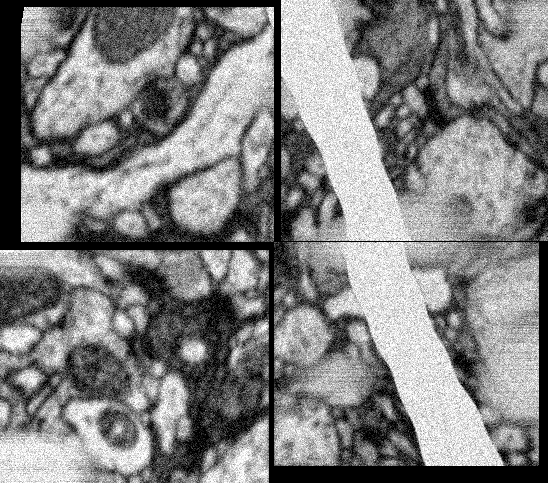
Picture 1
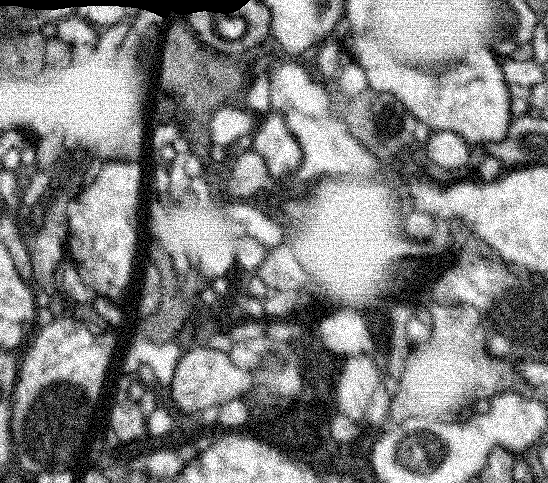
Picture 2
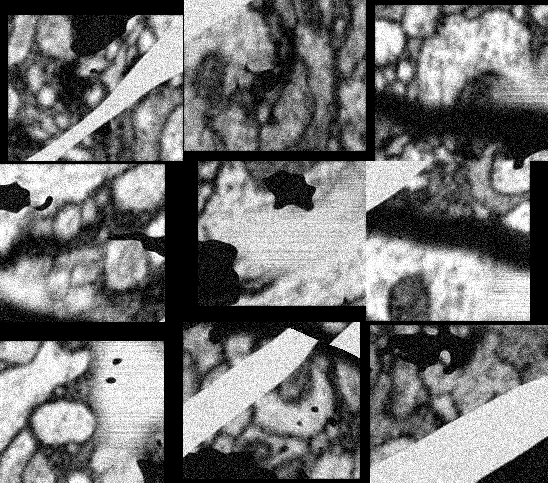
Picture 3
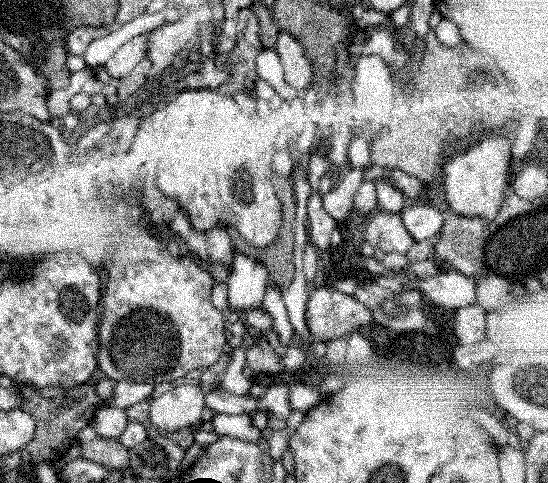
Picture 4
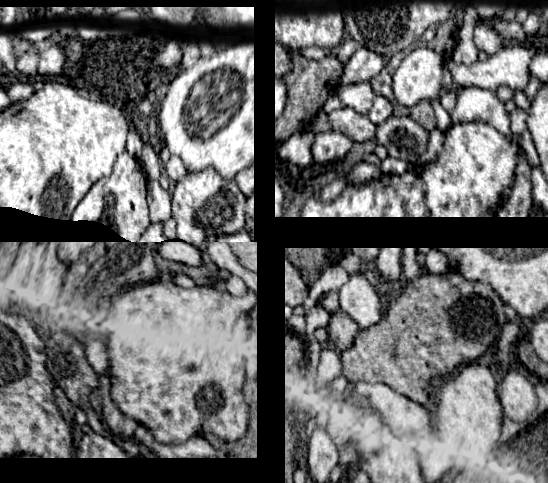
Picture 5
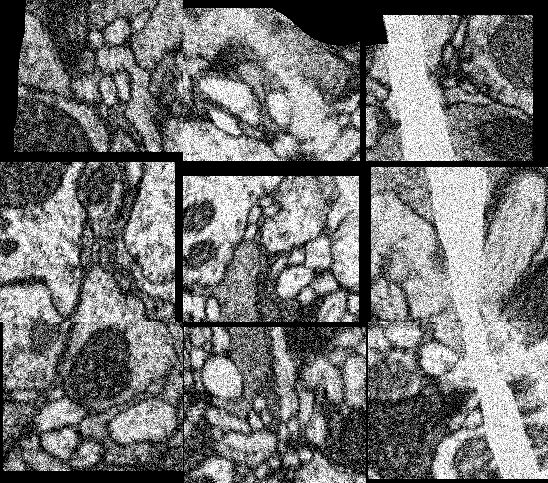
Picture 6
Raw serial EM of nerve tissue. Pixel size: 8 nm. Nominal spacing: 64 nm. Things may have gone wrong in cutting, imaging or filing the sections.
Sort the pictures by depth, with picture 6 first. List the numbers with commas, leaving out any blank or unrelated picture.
6, 5, 4, 2, 1, 3

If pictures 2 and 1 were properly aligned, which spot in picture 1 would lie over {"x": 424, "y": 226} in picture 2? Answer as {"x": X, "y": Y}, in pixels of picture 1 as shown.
{"x": 125, "y": 220}

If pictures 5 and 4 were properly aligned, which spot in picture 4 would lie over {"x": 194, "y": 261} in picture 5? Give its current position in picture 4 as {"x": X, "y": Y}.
{"x": 242, "y": 71}

